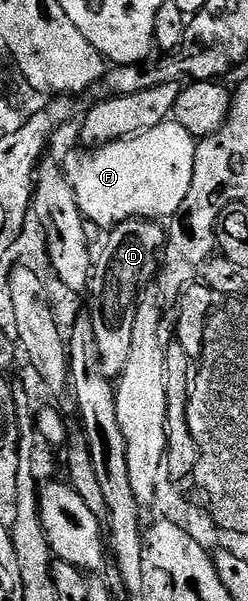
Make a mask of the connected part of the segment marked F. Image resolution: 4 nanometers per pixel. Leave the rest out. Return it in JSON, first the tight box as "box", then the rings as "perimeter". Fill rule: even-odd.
{"box":[64,119,198,231],"perimeter":[[[169,119],[162,125],[152,127],[137,136],[125,137],[102,148],[83,152],[83,157],[74,157],[64,165],[64,172],[78,200],[82,216],[91,226],[99,225],[103,231],[130,221],[134,217],[147,219],[169,219],[184,203],[188,189],[192,187],[194,164],[196,163],[196,147],[198,141],[180,123]]]}

